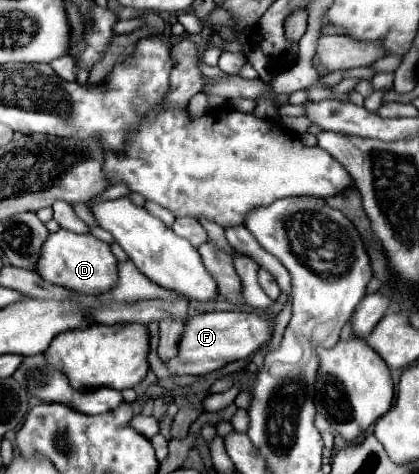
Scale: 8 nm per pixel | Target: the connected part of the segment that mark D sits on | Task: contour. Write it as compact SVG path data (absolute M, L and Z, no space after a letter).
M59 229L57 233L49 235L43 245L43 257L39 261L37 273L55 285L95 297L111 291L119 279L117 259L107 243L95 239L93 235L77 235L67 229Z

